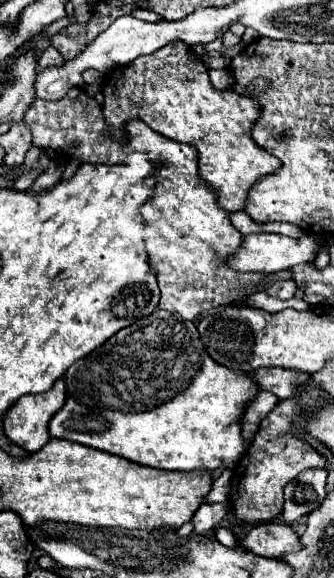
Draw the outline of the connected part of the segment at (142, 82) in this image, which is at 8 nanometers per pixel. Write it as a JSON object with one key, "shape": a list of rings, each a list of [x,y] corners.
{"shape":[[[172,43],[166,45],[164,49],[158,49],[156,53],[138,57],[136,61],[110,71],[100,85],[104,93],[104,121],[108,125],[106,137],[112,137],[120,143],[126,143],[126,123],[132,119],[144,121],[150,129],[156,133],[180,141],[180,143],[190,143],[198,149],[198,163],[200,163],[200,177],[218,193],[218,205],[230,213],[234,211],[244,211],[246,197],[250,187],[264,175],[276,173],[280,169],[280,161],[264,151],[252,137],[252,127],[260,119],[260,103],[254,97],[244,97],[238,95],[236,91],[218,91],[212,87],[208,79],[208,67],[194,55],[194,51],[188,45]]]}

